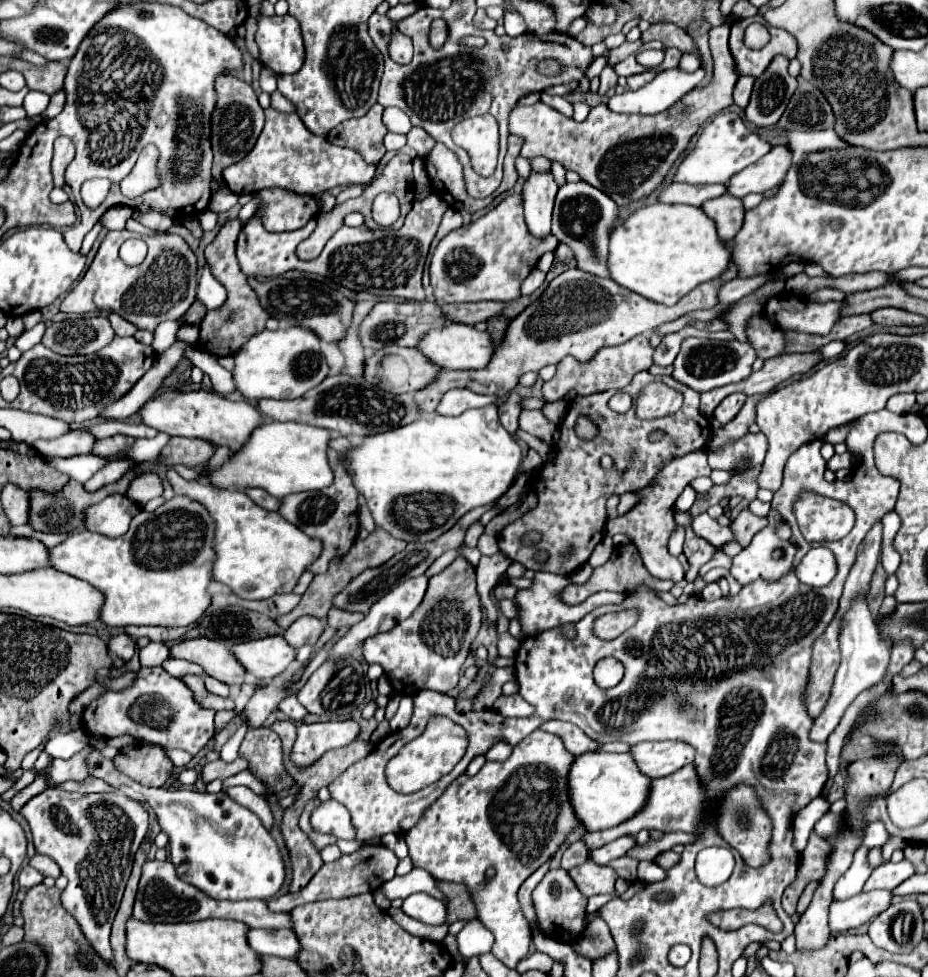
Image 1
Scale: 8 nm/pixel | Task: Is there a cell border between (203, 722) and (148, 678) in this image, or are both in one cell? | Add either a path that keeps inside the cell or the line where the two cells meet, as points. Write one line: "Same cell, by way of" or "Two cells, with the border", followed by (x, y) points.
Same cell, by way of (184, 715), (177, 698)

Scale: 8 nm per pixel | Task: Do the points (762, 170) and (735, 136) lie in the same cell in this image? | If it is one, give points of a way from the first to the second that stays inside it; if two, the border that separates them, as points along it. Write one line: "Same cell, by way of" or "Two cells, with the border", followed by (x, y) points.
Two cells, with the border (726, 184), (729, 184), (733, 175), (744, 171), (745, 167), (757, 163), (772, 148)

